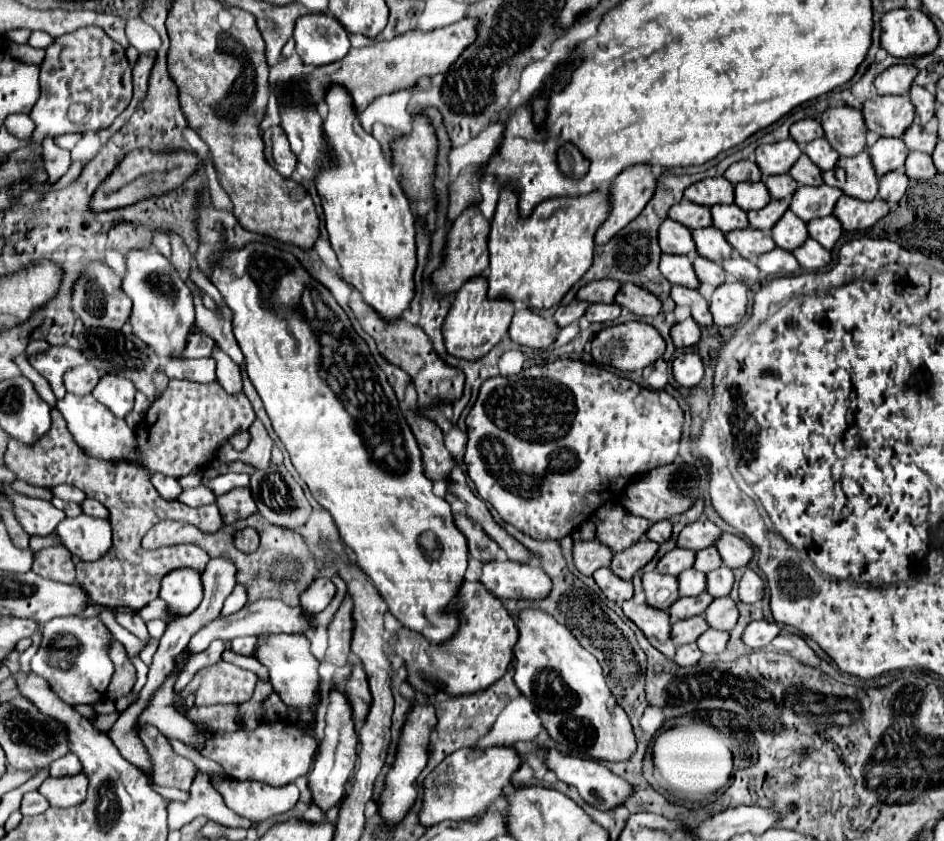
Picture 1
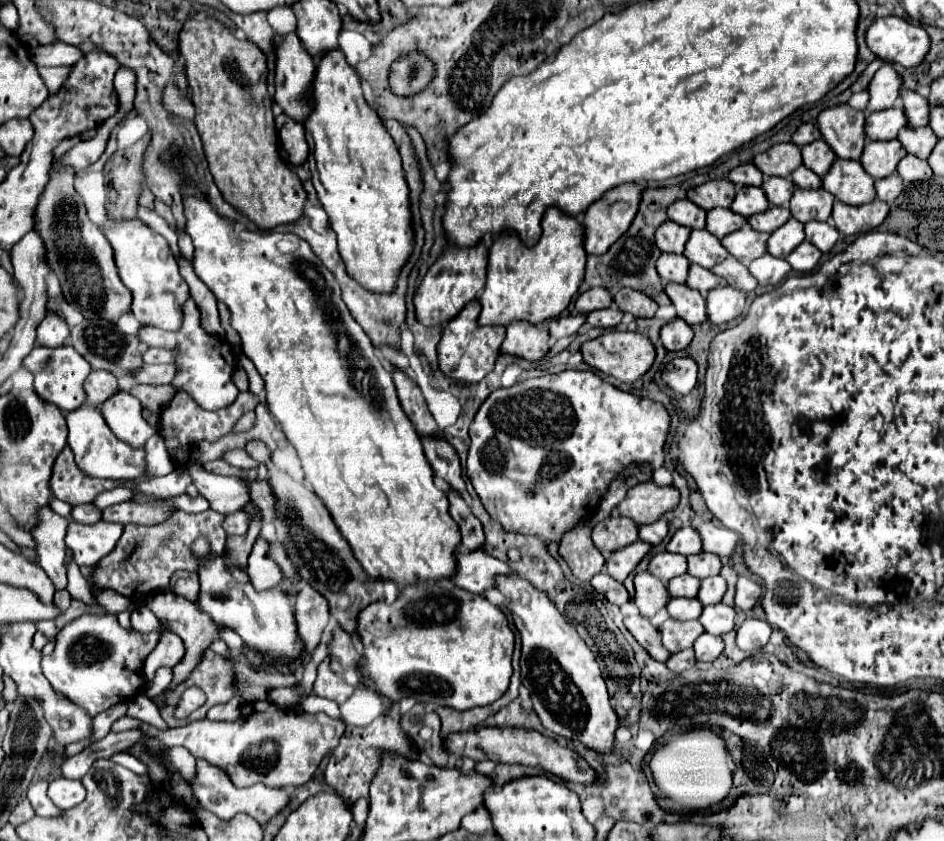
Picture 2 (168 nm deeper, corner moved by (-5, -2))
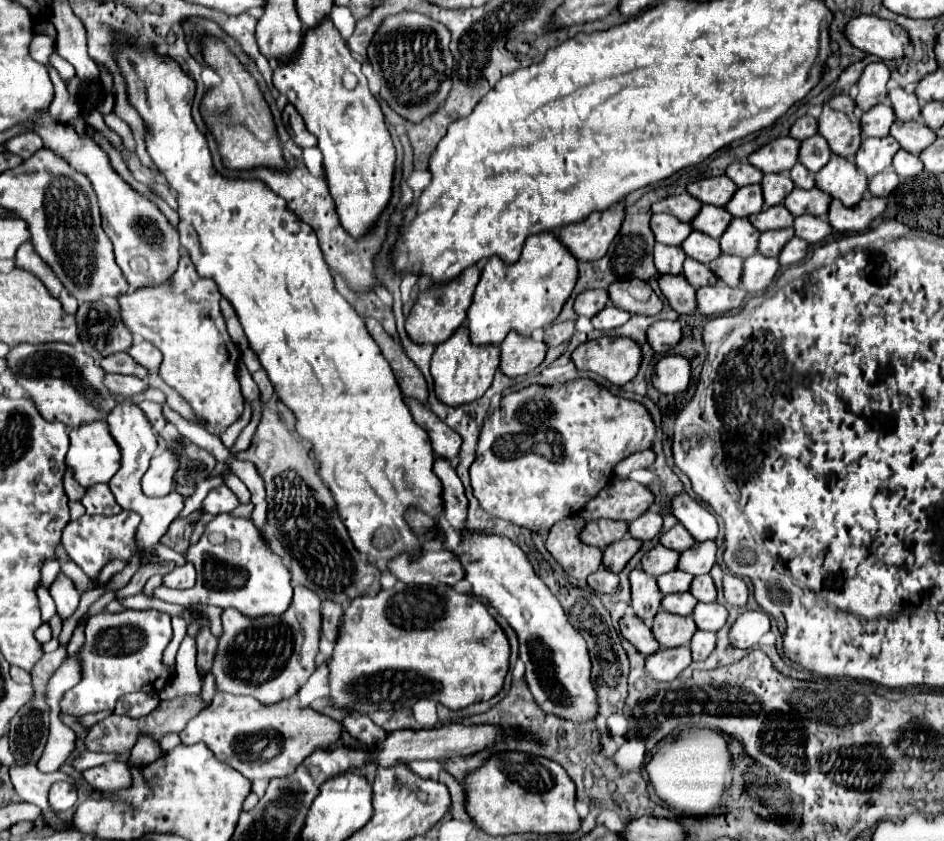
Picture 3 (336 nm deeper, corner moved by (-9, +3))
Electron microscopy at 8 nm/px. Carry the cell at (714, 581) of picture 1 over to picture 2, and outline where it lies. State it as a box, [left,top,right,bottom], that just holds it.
[697,575,727,605]

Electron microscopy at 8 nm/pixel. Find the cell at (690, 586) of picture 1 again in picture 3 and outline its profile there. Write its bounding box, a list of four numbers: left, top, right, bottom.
[657,570,693,594]

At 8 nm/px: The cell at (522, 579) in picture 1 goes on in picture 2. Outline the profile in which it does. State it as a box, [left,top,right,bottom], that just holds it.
[451,549,513,595]

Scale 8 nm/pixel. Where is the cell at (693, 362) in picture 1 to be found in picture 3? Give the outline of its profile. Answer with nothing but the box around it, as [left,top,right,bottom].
[651,354,691,394]

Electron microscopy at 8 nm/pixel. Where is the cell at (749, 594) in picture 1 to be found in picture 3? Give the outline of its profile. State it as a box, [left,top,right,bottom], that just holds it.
[723,574,747,606]

